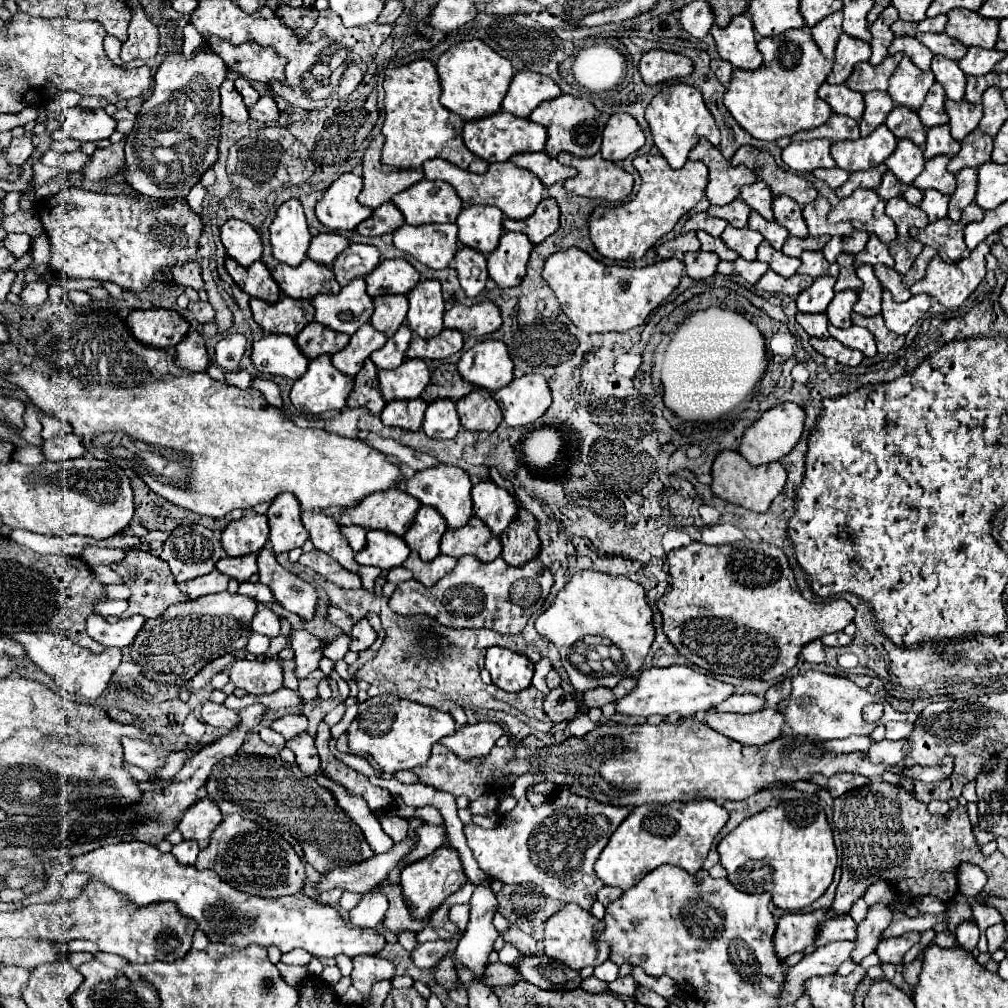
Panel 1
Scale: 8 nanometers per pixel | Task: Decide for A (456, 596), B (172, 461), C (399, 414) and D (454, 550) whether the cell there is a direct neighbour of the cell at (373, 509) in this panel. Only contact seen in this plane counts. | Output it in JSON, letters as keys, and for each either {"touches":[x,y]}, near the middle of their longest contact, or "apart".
{"A":"apart","B":{"touches":[368,496]},"C":"apart","D":"apart"}

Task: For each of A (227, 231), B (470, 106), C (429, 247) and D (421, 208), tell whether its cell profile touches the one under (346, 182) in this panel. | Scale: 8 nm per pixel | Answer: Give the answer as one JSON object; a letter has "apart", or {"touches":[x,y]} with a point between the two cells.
{"A":"apart","B":"apart","C":"apart","D":"apart"}

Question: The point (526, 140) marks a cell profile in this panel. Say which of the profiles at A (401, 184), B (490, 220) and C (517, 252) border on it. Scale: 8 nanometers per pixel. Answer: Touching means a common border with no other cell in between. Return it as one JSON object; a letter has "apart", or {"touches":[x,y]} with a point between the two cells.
{"A":"apart","B":"apart","C":"apart"}

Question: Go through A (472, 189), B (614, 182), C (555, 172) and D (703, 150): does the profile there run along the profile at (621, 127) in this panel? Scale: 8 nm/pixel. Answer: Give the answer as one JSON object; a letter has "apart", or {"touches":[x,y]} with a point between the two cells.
{"A":"apart","B":{"touches":[608,159]},"C":"apart","D":"apart"}

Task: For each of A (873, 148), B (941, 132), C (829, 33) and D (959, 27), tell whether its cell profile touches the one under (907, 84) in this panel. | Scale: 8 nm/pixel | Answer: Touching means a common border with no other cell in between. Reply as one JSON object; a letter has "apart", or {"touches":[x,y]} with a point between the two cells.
{"A":"apart","B":"apart","C":"apart","D":"apart"}

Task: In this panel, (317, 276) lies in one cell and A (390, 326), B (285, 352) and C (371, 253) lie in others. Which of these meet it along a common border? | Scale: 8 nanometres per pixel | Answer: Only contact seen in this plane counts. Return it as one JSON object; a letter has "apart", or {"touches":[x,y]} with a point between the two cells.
{"A":"apart","B":"apart","C":{"touches":[335,277]}}

